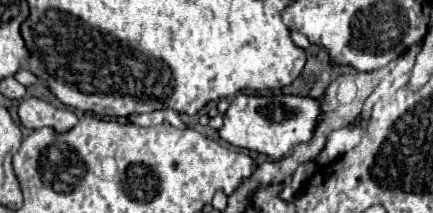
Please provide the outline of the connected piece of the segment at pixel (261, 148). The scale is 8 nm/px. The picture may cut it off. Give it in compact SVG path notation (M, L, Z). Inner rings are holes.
M237 94L223 116L225 124L219 130L219 136L233 146L255 150L271 158L283 158L297 144L311 142L311 134L315 134L315 122L319 122L319 102L323 100L297 94L275 96Z

